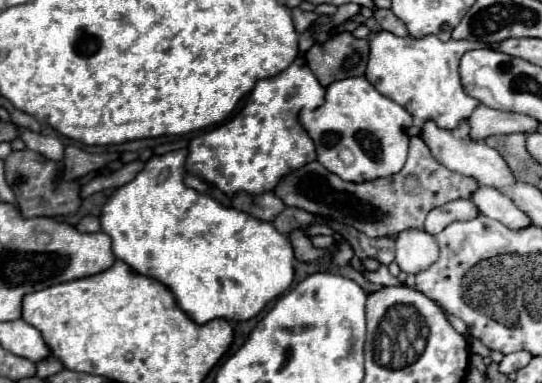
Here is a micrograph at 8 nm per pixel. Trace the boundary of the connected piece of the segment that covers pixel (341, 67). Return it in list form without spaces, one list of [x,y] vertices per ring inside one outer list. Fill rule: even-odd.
[[[339,33],[323,45],[313,45],[305,59],[323,87],[347,77],[365,75],[369,59],[369,39],[357,39],[351,33]]]

